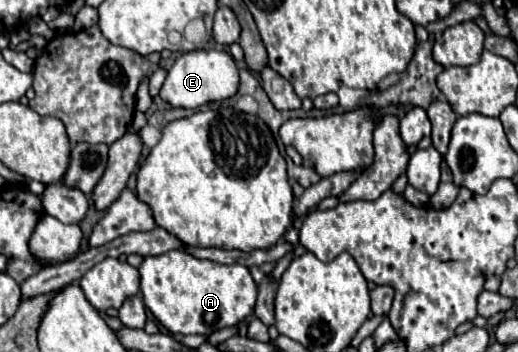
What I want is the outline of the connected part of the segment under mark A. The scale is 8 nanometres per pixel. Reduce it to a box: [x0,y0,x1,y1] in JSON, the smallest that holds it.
[139,251,257,335]

